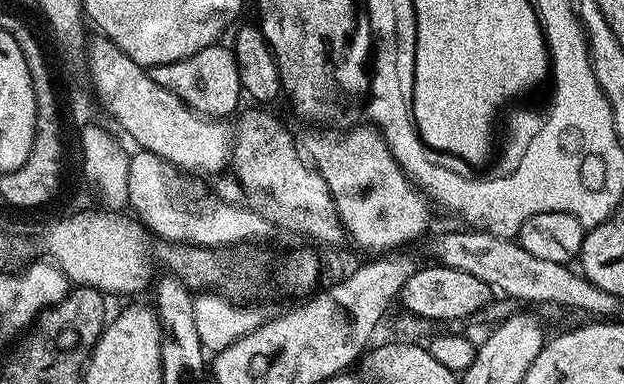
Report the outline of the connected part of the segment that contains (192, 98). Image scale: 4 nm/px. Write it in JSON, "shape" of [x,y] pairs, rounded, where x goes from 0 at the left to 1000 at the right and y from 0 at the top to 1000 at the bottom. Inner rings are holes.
{"shape":[[[356,109],[337,115],[327,130],[314,130],[301,151],[288,151],[282,161],[248,167],[239,180],[244,214],[250,224],[263,224],[263,234],[276,234],[288,266],[295,266],[319,302],[338,313],[361,315],[375,289],[383,289],[381,268],[391,260],[391,232],[385,214],[385,182],[373,133]]]}

